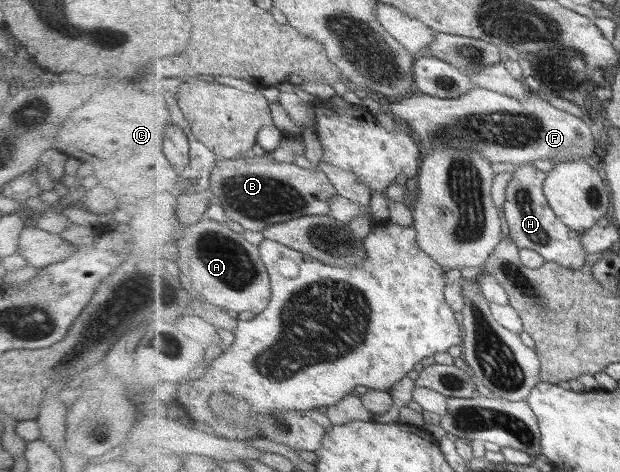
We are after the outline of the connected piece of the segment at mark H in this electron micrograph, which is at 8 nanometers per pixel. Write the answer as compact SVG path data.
M536 164L517 168L507 183L503 214L509 228L509 235L521 249L538 251L547 263L558 263L570 269L580 269L588 260L588 252L582 246L581 232L572 230L554 212L548 203L544 185L548 173L538 169Z

